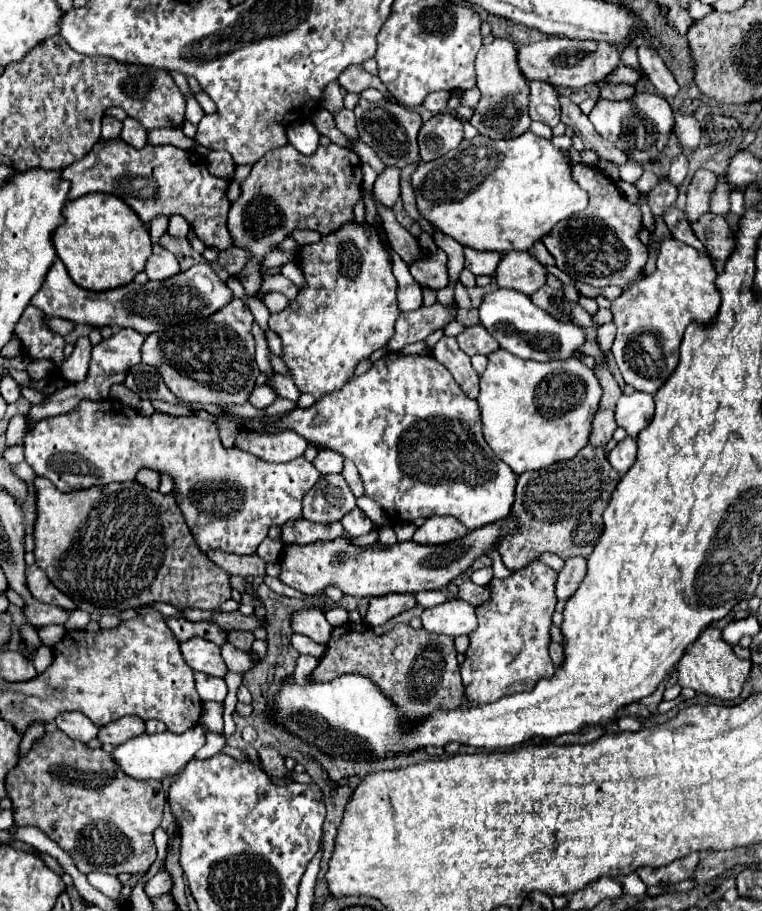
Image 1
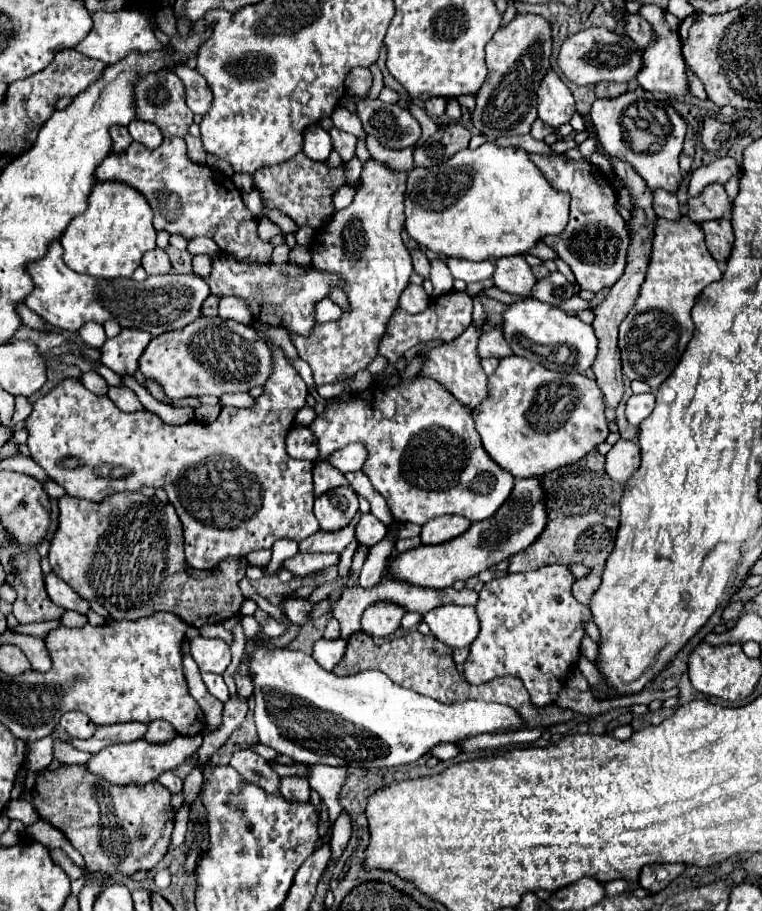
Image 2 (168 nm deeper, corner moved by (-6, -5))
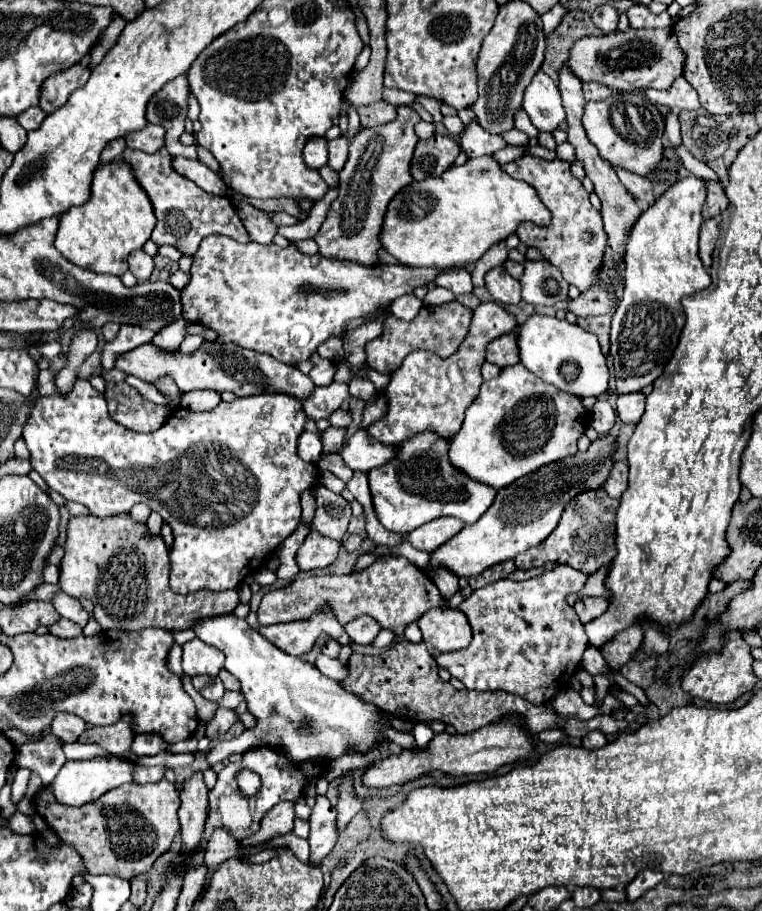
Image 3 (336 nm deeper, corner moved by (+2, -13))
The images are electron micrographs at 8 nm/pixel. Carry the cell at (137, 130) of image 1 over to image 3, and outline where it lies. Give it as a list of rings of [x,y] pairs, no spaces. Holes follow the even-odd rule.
[[[148,123],[144,129],[140,129],[140,133],[138,131],[128,133],[126,145],[130,149],[138,149],[144,153],[156,153],[158,149],[164,147],[164,127]]]

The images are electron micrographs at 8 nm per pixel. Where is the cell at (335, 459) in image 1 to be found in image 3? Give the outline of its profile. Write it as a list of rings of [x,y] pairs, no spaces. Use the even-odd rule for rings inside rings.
[[[364,429],[356,431],[348,445],[344,445],[340,451],[342,459],[352,471],[370,471],[374,467],[386,465],[392,461],[392,457],[396,457],[396,453],[396,445],[380,445],[380,441],[374,441]]]

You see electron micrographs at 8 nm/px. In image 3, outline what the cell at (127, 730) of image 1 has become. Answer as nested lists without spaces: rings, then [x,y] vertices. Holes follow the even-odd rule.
[[[130,717],[120,719],[108,727],[88,727],[84,735],[80,735],[82,743],[98,743],[112,755],[126,755],[130,751],[134,733]]]

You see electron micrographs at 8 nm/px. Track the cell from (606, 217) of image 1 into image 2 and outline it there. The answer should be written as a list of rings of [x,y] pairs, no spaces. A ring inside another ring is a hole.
[[[532,155],[530,159],[540,167],[544,177],[548,177],[552,187],[568,191],[572,197],[570,221],[566,229],[560,235],[548,235],[542,241],[548,247],[552,247],[558,253],[558,257],[572,269],[582,289],[594,293],[610,289],[624,275],[624,265],[628,263],[630,247],[630,233],[626,221],[616,209],[618,197],[612,183],[592,163],[586,161],[544,155]]]

